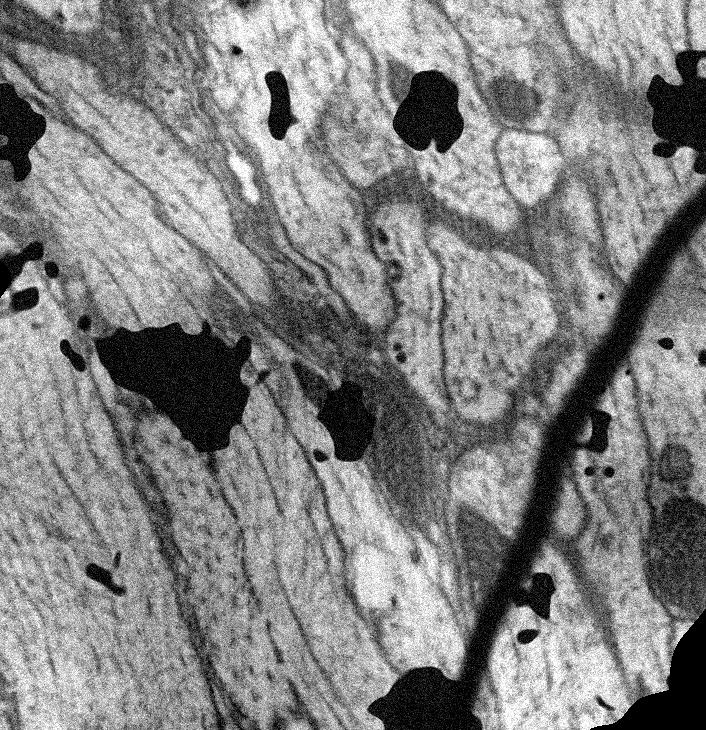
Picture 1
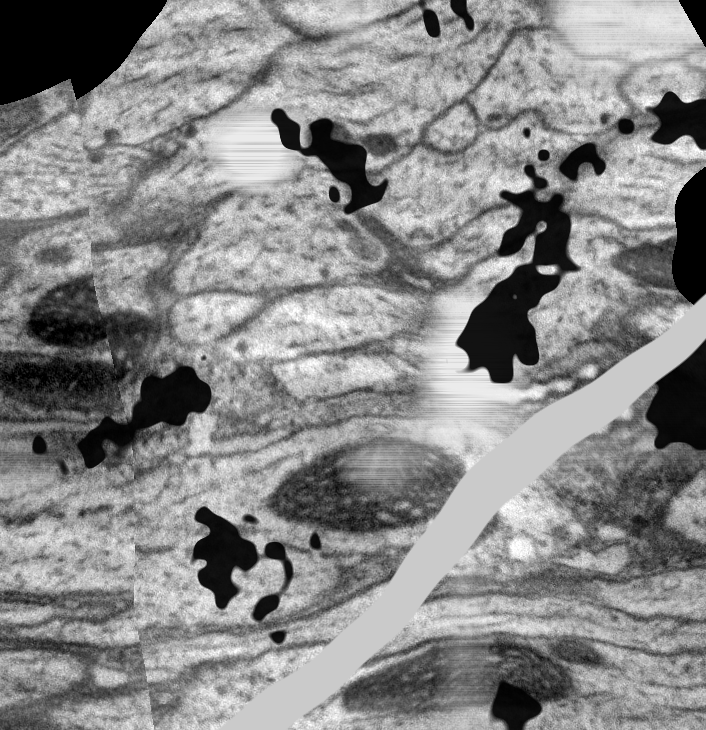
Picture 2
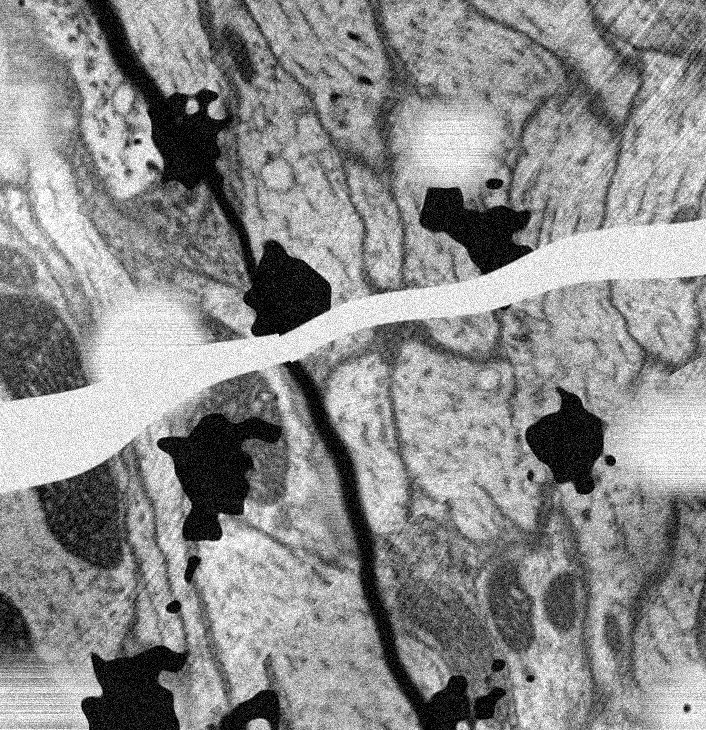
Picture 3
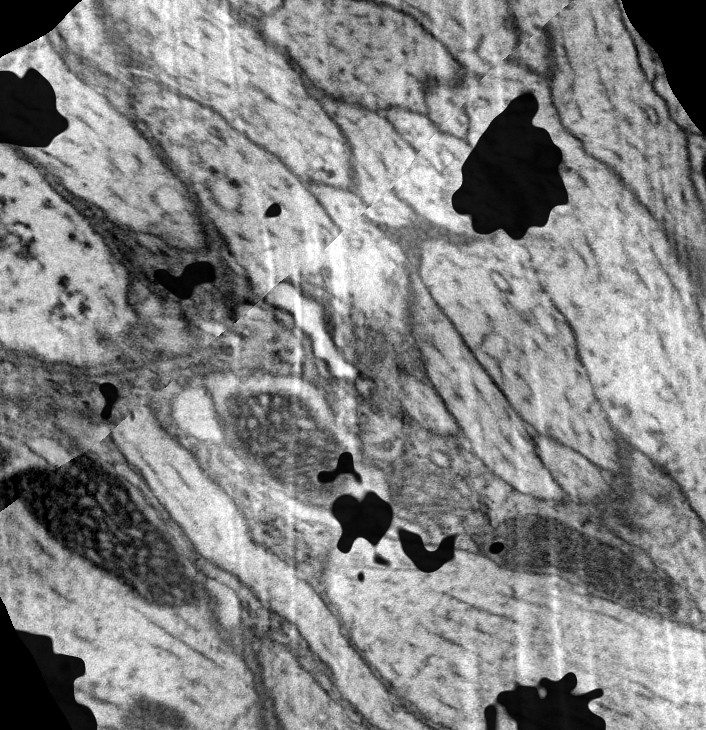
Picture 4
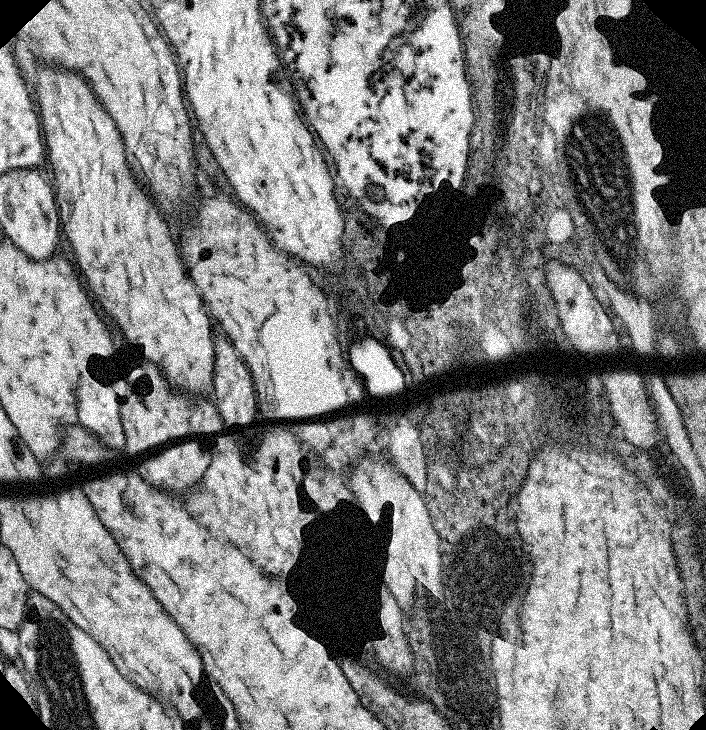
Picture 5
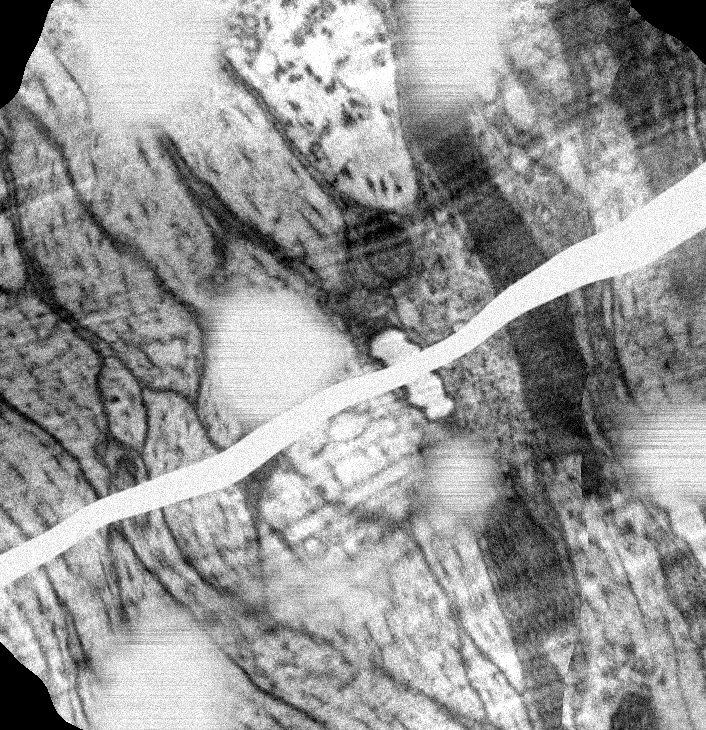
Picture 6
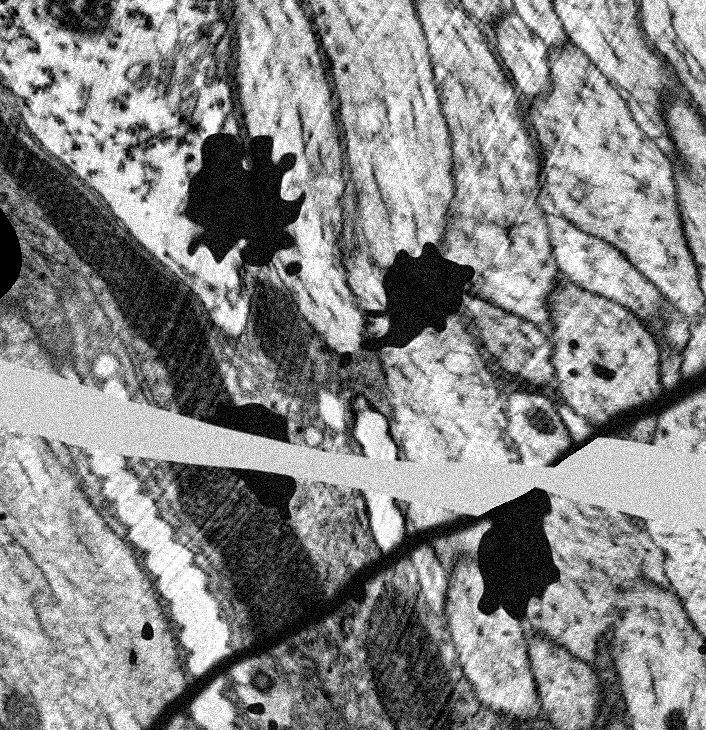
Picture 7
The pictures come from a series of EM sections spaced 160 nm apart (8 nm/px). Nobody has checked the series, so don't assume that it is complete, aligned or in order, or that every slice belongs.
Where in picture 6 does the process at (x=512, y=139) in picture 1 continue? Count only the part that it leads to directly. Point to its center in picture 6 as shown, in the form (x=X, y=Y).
(x=127, y=412)

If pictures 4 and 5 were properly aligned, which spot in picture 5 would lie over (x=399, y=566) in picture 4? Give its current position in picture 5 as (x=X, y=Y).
(x=551, y=461)

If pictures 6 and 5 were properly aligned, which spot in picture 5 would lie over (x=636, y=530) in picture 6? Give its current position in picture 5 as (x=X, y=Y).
(x=643, y=537)

